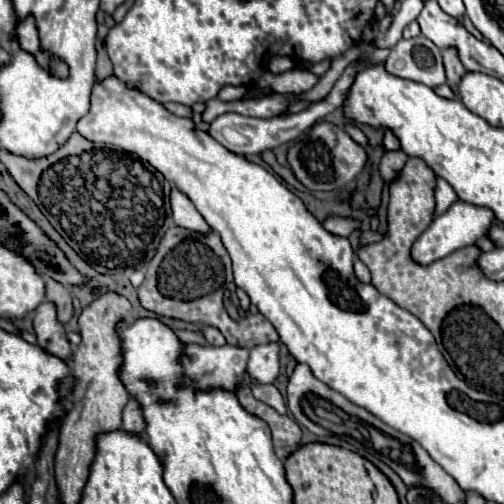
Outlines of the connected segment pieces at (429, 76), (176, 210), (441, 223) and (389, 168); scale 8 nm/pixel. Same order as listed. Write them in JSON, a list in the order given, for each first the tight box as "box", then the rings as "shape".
[{"box":[384,37,446,87],"shape":[[[426,37],[400,39],[392,49],[384,67],[390,75],[424,83],[428,87],[436,87],[446,83],[442,53],[440,49]]]},{"box":[170,187,210,233],"shape":[[[172,187],[170,193],[170,205],[172,205],[172,219],[178,227],[196,231],[196,233],[210,233],[210,225],[204,221],[204,217],[198,213],[194,203],[176,187]]]},{"box":[410,201,494,265],"shape":[[[456,201],[446,213],[438,215],[430,227],[414,241],[412,249],[410,249],[410,257],[414,263],[418,265],[430,265],[462,247],[468,247],[468,245],[474,245],[474,241],[482,235],[486,235],[488,227],[492,225],[494,217],[492,213],[488,213],[488,209],[485,207],[478,207],[476,205],[468,205],[464,201]]]},{"box":[378,149,406,183],"shape":[[[398,149],[398,151],[386,151],[382,161],[380,161],[380,165],[378,165],[382,181],[384,183],[394,181],[398,177],[398,173],[402,171],[404,163],[406,163],[406,155],[404,155],[402,149]]]}]

